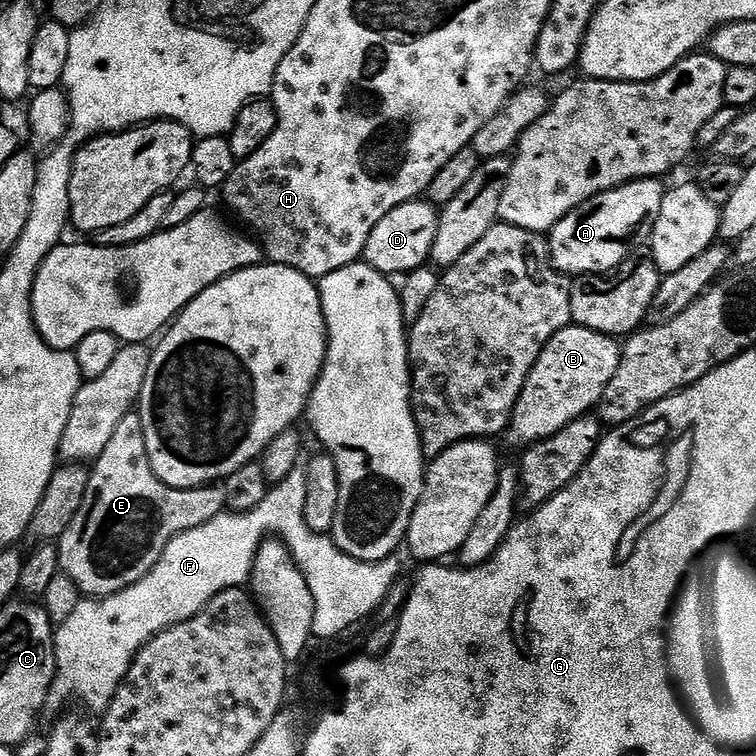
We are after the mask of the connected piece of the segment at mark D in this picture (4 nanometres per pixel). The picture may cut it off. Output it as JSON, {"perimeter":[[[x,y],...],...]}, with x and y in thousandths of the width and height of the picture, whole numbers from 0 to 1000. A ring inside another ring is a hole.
{"perimeter":[[[560,263],[544,265],[516,278],[516,283],[511,283],[511,288],[505,288],[505,294],[500,294],[495,304],[489,304],[489,315],[484,315],[480,348],[515,368],[562,353],[571,343],[571,327],[579,310],[581,292],[578,276]]]}

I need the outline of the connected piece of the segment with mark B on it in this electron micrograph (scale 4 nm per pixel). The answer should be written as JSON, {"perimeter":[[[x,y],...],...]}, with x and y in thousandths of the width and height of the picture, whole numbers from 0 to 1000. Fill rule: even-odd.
{"perimeter":[[[753,429],[751,433],[738,437],[728,452],[717,463],[712,479],[706,479],[706,489],[696,500],[696,511],[690,511],[690,521],[677,544],[677,558],[669,573],[687,590],[702,590],[738,574],[754,558],[779,549],[787,541],[790,532],[796,526],[796,516],[812,500],[812,489],[820,483],[823,455],[816,446],[803,444],[795,439],[787,439],[779,434],[770,434],[766,429]]]}

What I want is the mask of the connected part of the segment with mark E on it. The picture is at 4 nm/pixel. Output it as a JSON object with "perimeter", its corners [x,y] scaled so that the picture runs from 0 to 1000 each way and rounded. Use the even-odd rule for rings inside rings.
{"perimeter":[[[180,542],[167,546],[151,566],[146,585],[126,607],[119,623],[122,631],[108,675],[98,680],[98,690],[93,690],[87,706],[77,716],[81,758],[93,763],[106,784],[116,791],[136,791],[165,783],[210,743],[220,722],[225,722],[231,709],[278,690],[278,685],[288,685],[288,680],[299,672],[295,644],[226,646],[212,636],[198,616],[193,574],[188,569],[185,546]]]}

